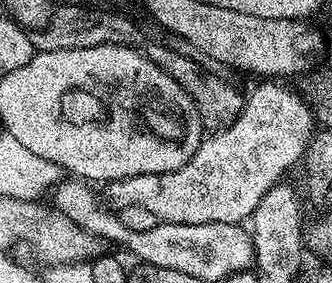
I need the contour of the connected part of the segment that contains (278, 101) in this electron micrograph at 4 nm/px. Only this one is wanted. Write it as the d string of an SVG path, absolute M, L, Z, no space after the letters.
M260 81L256 88L247 92L242 113L222 131L201 138L198 149L186 165L166 173L146 173L138 177L111 180L103 188L102 199L109 208L119 209L126 205L142 205L162 223L182 225L202 225L203 223L238 223L251 220L258 201L292 166L299 164L304 157L314 134L314 116L308 102L299 90L283 87L280 81Z

